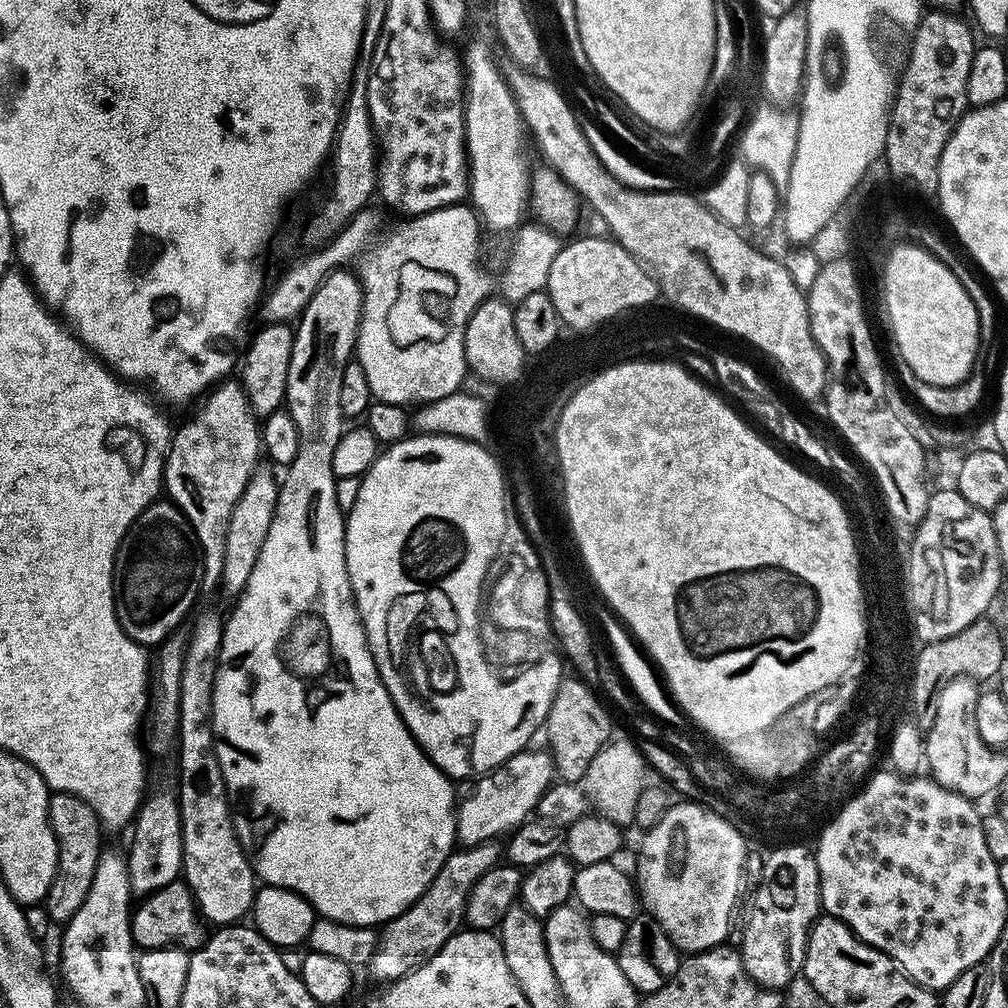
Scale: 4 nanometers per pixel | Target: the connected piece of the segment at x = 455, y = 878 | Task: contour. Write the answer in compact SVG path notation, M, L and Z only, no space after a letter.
M487 840L481 844L457 847L448 855L446 862L442 862L442 870L434 874L426 891L402 914L379 929L376 952L366 966L366 972L377 980L377 985L384 986L393 980L401 980L434 954L438 954L448 939L461 931L465 923L467 896L474 889L478 878L498 864L501 859L498 845L496 840Z

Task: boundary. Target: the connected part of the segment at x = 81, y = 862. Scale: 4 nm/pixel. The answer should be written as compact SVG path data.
M52 792L49 795L48 824L52 827L51 839L54 841L56 849L56 873L50 882L48 892L44 895L42 905L48 912L51 923L56 926L63 926L67 924L70 918L74 918L74 914L78 914L82 902L86 902L86 894L90 894L90 882L94 882L94 870L98 870L98 858L106 844L103 836L105 833L102 831L98 814L94 814L92 807L82 798L65 792Z

